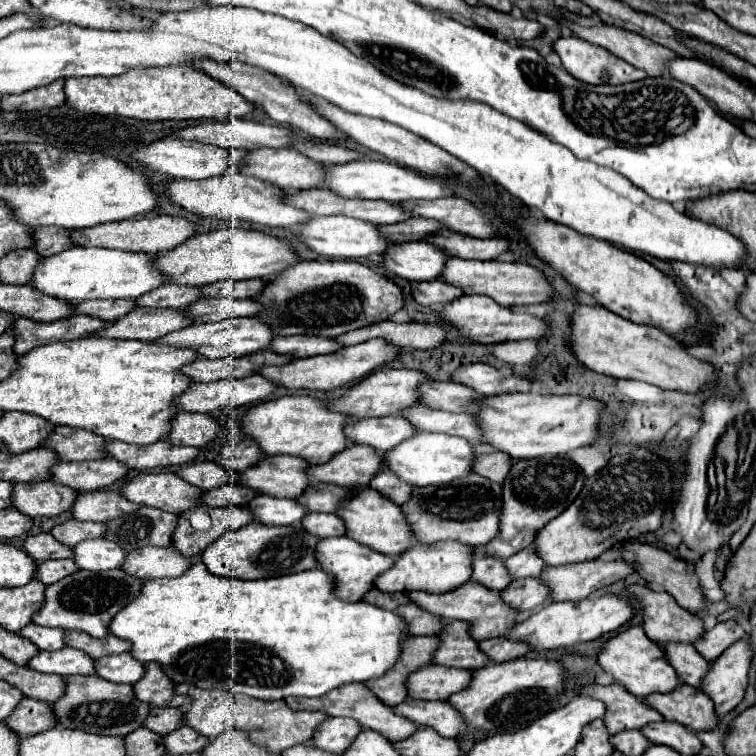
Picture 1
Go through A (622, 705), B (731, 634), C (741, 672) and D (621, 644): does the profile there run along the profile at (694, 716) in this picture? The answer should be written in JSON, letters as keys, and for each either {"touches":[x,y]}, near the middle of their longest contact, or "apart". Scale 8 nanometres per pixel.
{"A":{"touches":[653,708]},"B":"apart","C":{"touches":[711,701]},"D":{"touches":[662,692]}}

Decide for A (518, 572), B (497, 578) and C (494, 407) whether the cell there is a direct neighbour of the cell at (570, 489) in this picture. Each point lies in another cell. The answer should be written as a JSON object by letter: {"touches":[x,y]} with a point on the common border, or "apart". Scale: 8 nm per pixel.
{"A":{"touches":[518,552]},"B":{"touches":[489,555]},"C":{"touches":[544,456]}}

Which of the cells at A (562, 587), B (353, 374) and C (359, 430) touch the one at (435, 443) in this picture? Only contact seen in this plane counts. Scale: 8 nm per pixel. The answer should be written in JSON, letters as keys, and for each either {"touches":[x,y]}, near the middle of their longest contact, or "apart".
{"A":"apart","B":"apart","C":{"touches":[399,442]}}

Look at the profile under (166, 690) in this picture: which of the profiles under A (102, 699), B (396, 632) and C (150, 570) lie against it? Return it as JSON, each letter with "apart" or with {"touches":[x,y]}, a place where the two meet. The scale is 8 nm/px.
{"A":{"touches":[138,698]},"B":{"touches":[161,670]},"C":"apart"}

